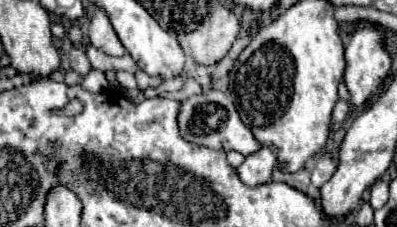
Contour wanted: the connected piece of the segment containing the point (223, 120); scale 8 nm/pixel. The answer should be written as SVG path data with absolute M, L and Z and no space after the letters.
M207 90L203 94L195 94L183 100L177 122L179 122L179 134L193 144L201 144L201 146L207 146L213 150L225 150L225 152L235 150L235 152L241 152L243 156L253 154L261 148L261 144L253 138L251 130L237 116L233 100L221 94L221 90Z

